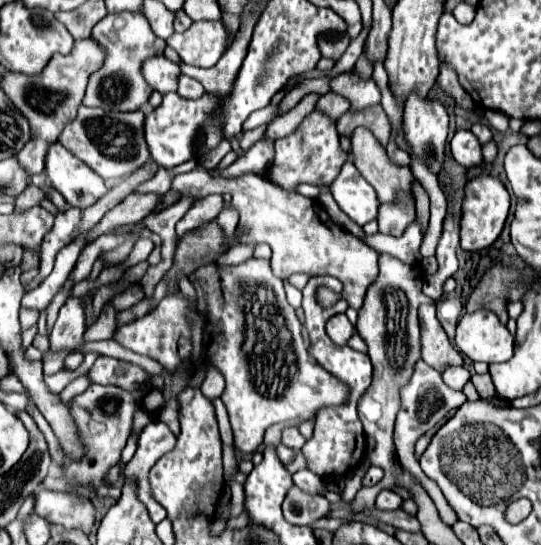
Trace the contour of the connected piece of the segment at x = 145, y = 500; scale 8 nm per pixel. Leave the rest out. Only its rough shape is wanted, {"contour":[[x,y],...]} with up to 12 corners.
{"contour":[[154,420],[138,438],[122,476],[136,484],[136,496],[154,524],[166,510],[152,498],[148,470],[170,452],[176,436]]}

